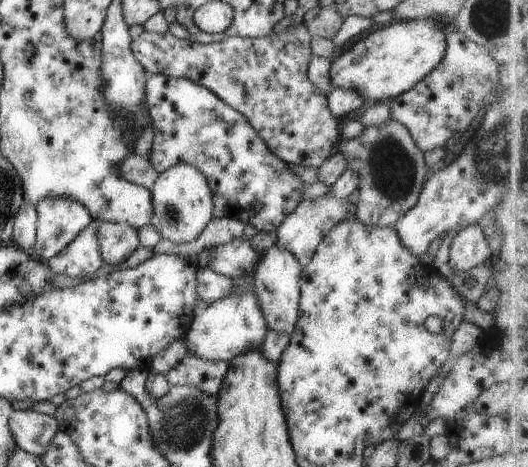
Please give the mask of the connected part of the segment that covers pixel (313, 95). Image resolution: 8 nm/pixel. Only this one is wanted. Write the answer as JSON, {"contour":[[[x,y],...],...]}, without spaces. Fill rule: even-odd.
{"contour":[[[295,17],[292,20],[297,23],[291,22],[279,33],[271,32],[256,38],[229,36],[208,44],[199,44],[192,38],[175,38],[169,33],[154,34],[143,31],[130,41],[130,50],[148,75],[161,74],[167,78],[187,78],[212,91],[229,107],[245,116],[249,125],[266,143],[273,155],[286,164],[318,168],[335,151],[340,137],[340,127],[327,107],[326,94],[318,90],[305,75],[311,57],[309,50],[311,38],[301,21]]]}

